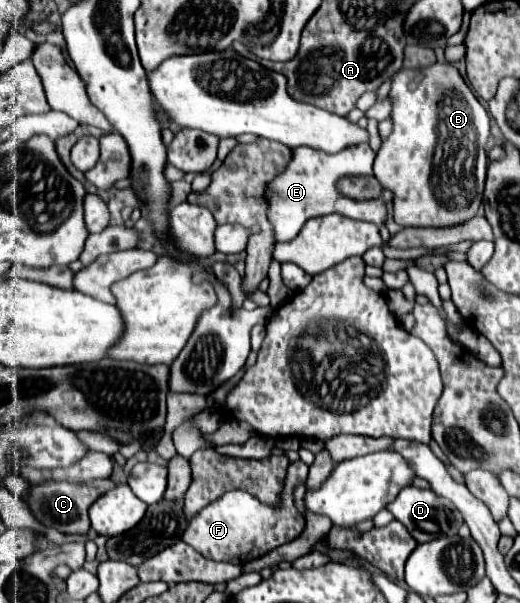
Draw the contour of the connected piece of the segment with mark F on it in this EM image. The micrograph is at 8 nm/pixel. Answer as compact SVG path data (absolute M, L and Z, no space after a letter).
M302 460L290 462L280 500L278 504L272 504L272 506L256 500L256 496L244 490L224 492L216 502L212 502L210 506L204 506L200 514L194 514L188 528L184 530L182 540L208 560L236 562L238 566L260 558L266 552L286 542L292 542L304 530L304 516L298 512L294 504L294 490L298 484L306 482L306 476L308 476L308 466Z

